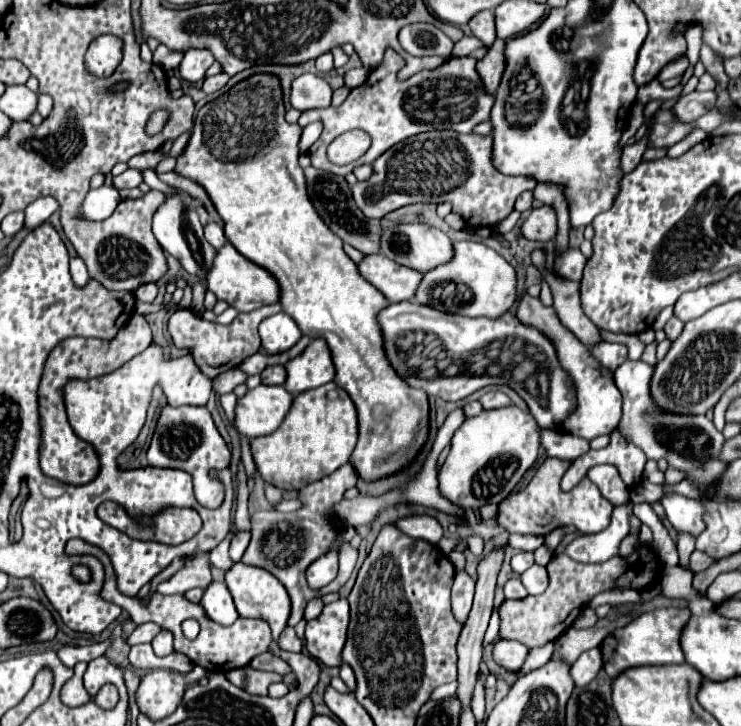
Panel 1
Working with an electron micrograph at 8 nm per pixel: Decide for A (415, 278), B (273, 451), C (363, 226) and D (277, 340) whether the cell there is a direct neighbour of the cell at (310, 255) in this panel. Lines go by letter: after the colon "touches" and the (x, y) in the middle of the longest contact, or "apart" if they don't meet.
A: touches (372, 284)
B: touches (356, 415)
C: touches (318, 212)
D: touches (294, 321)

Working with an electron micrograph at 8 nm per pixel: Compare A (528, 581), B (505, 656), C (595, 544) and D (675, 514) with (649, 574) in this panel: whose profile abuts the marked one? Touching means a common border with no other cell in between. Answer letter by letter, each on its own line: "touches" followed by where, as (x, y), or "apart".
A: touches (546, 586)
B: touches (516, 640)
C: touches (588, 562)
D: apart

